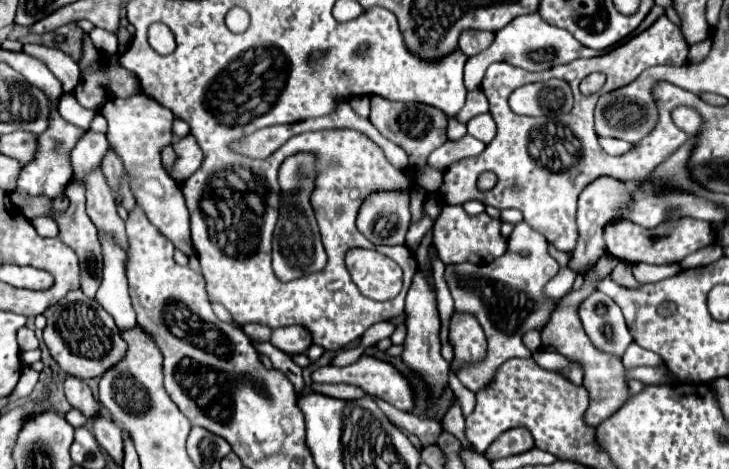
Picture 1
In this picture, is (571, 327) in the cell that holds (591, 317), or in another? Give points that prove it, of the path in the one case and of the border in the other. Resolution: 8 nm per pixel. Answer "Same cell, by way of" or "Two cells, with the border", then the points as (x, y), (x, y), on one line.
Two cells, with the border (583, 325), (581, 318), (579, 318), (578, 315), (579, 306), (588, 297), (590, 297), (592, 293), (595, 293), (598, 290)

